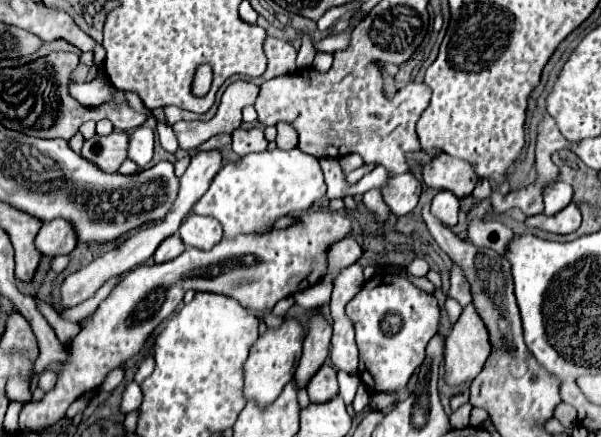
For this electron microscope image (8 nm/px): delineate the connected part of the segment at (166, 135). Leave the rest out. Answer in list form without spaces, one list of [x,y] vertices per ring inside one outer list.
[[[157,121],[156,127],[161,146],[170,153],[175,153],[179,147],[177,137],[172,128],[165,122]]]

